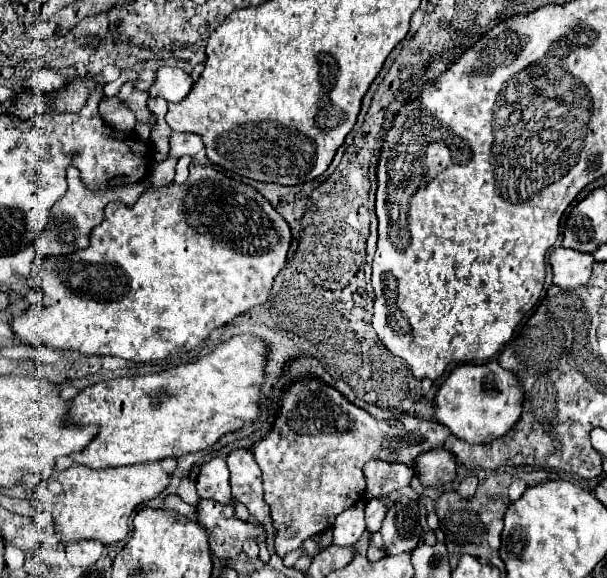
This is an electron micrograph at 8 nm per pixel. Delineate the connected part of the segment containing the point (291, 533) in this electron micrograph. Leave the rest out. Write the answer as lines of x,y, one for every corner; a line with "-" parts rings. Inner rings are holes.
305,379
305,381
293,383
293,385
283,393
281,413
279,413
279,417
277,417
273,429
267,433
267,437
265,437
263,441
259,441
259,443
253,447
253,457
255,457
257,465
259,465
259,469
263,471
265,503
267,503
269,509
271,509
273,525
275,525
275,529
277,529
277,533
275,533
275,553
277,553
279,557
285,557
287,553
299,549
301,543
303,543
307,537
331,529
333,523
335,523
335,517
337,517
341,511
345,511
345,509
349,509
351,505
355,505
355,503
363,497
363,495
361,495
361,493
365,491
363,465
365,465
369,459
383,459
383,461
389,461
389,463
405,463
405,465
411,465
421,453
425,453
425,451
429,451
429,449
437,449
447,437
449,437
449,429
447,429
447,427
443,429
437,421
421,421
421,419
417,419
417,417
399,417
399,419
389,419
389,421
377,421
377,419
373,419
367,411
363,411
363,409
351,405
337,389
333,389
333,387
325,385
325,383
321,383
319,379

